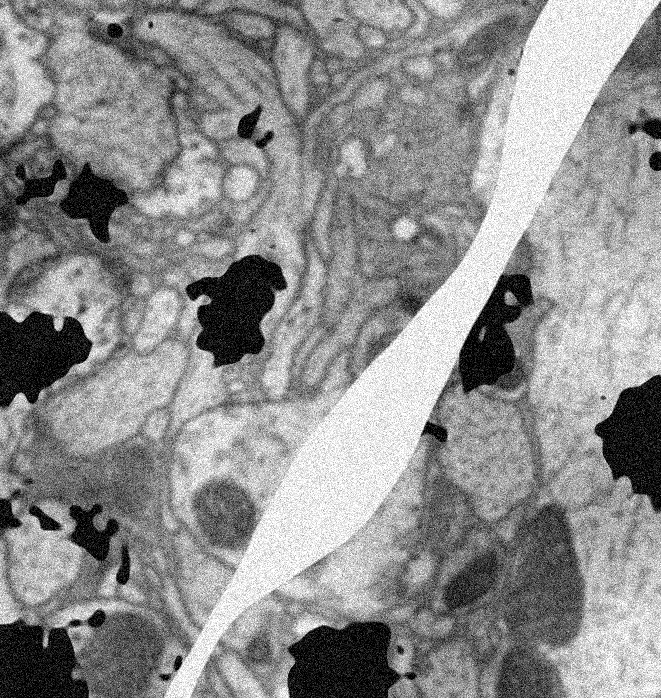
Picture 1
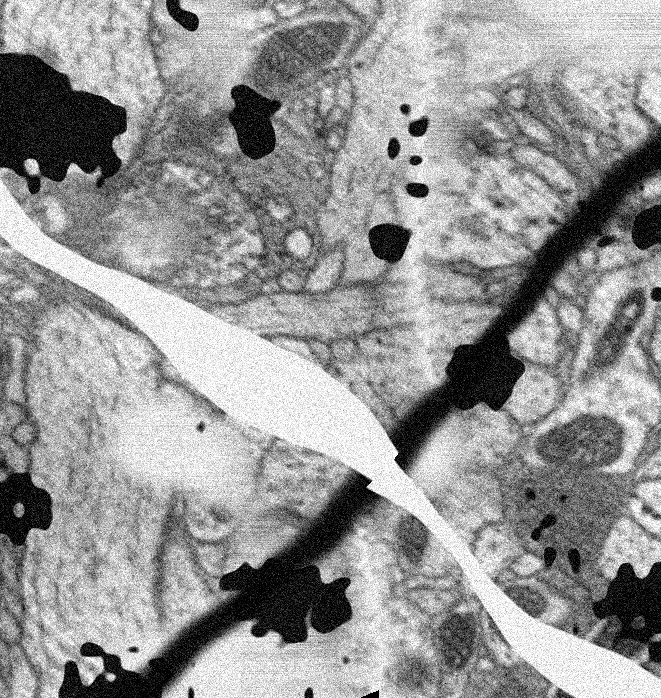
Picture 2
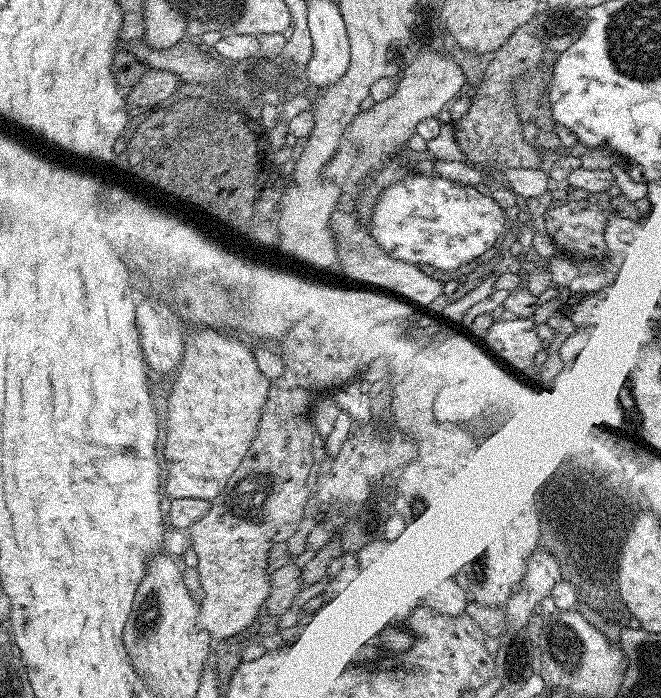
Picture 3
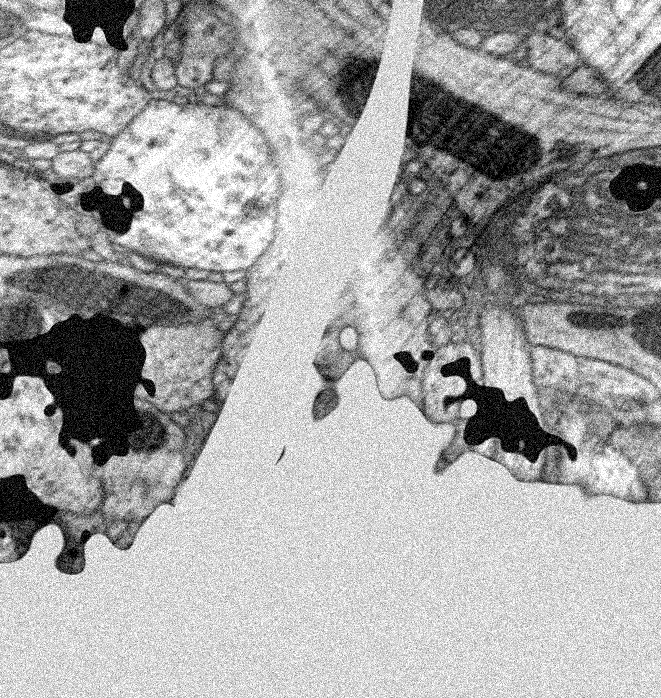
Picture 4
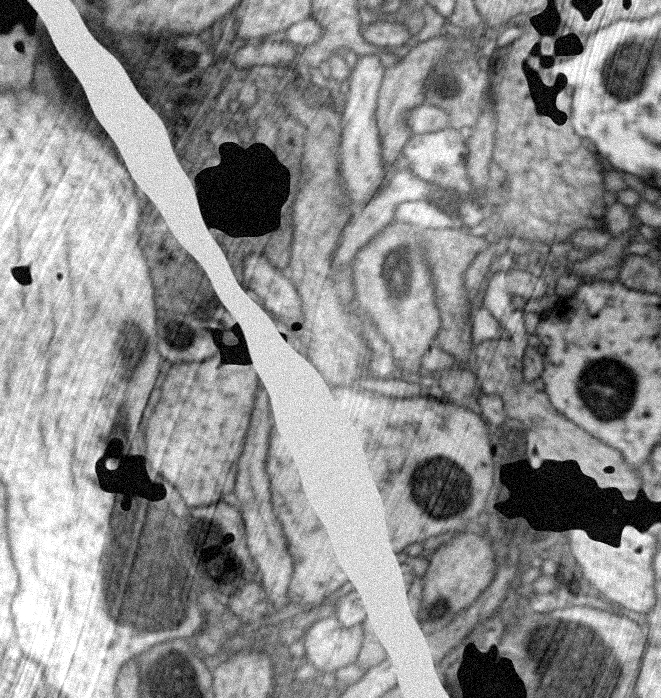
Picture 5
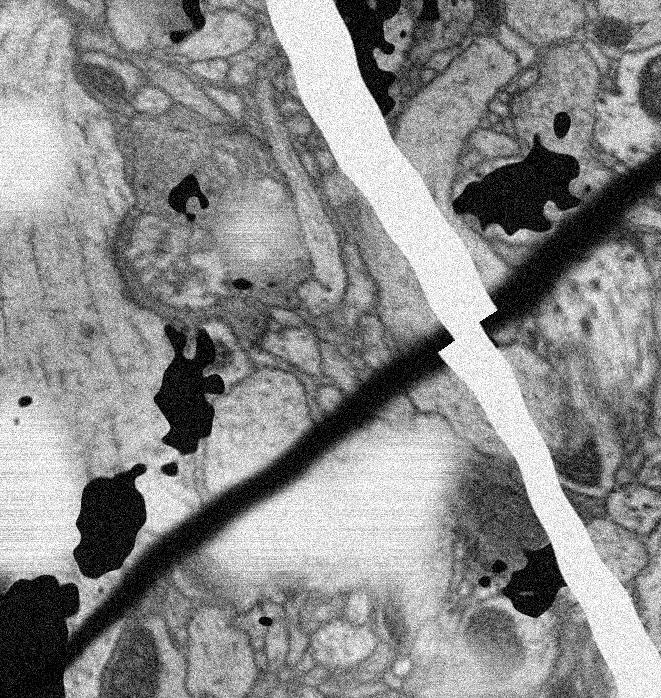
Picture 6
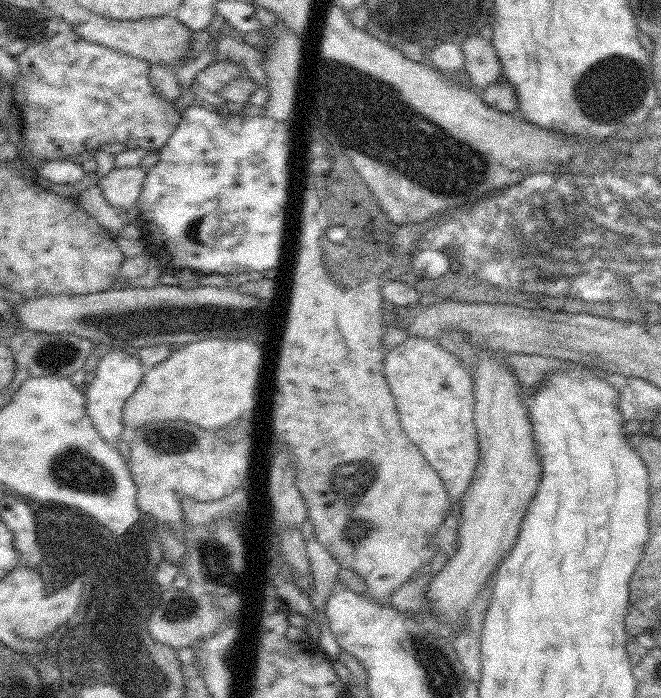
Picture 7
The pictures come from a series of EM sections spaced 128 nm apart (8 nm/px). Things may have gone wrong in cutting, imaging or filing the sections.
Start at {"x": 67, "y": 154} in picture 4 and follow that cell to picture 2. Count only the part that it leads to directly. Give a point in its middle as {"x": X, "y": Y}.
{"x": 549, "y": 167}

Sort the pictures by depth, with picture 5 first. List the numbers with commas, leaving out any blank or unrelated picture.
5, 1, 6, 3, 2, 7, 4

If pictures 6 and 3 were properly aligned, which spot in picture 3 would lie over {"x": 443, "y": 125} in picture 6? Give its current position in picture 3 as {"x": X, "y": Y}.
{"x": 373, "y": 150}

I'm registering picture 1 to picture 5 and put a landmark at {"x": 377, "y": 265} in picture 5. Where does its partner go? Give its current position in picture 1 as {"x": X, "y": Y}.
{"x": 290, "y": 275}

